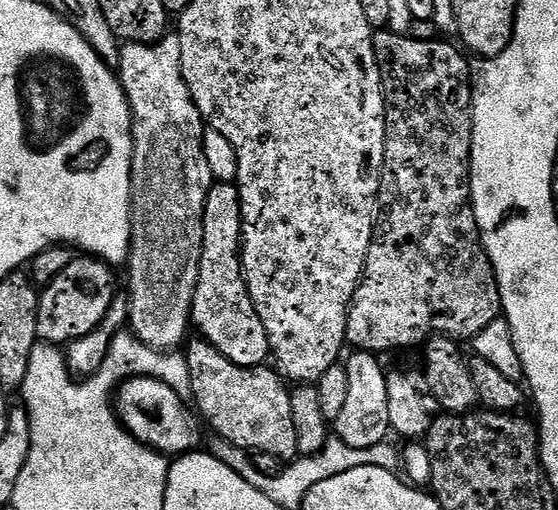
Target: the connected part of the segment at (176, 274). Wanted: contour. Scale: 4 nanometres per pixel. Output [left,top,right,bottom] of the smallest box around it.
[120,38,216,350]

